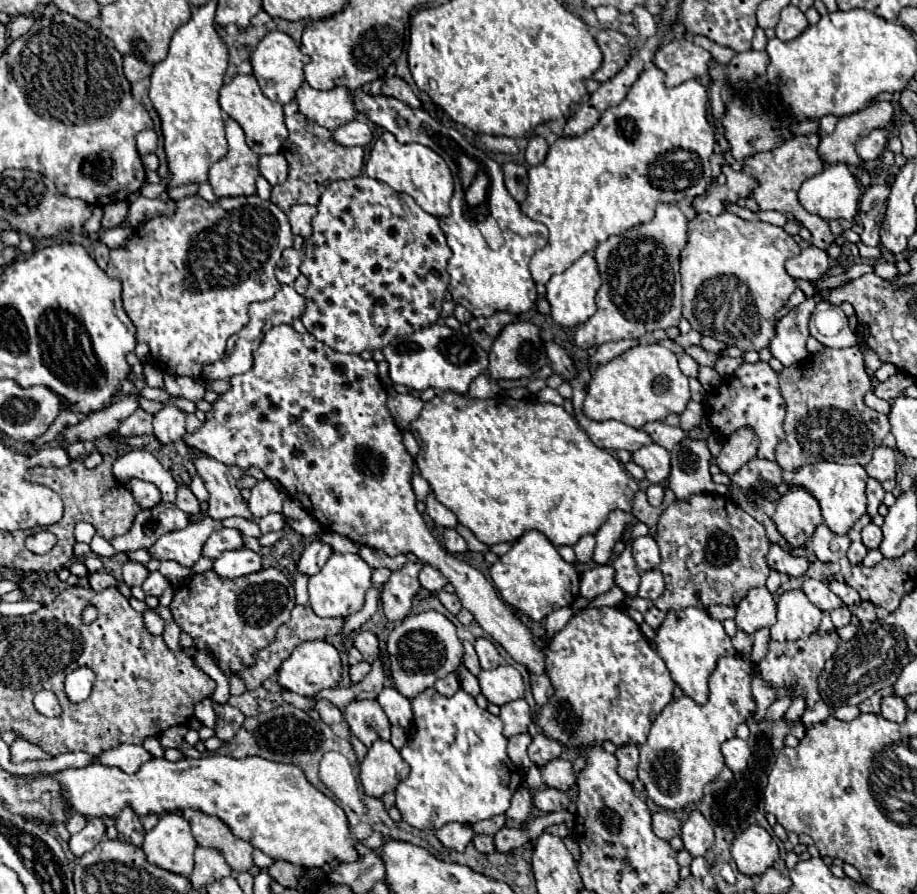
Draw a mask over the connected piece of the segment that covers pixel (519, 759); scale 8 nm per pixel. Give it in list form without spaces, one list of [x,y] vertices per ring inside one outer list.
[[[528,733],[516,735],[516,737],[512,737],[512,739],[508,741],[508,757],[512,759],[514,765],[524,767],[524,769],[530,769],[530,767],[532,767],[530,759],[528,759],[528,755],[526,755],[526,747],[530,745],[530,741],[532,741],[532,737],[530,737]]]

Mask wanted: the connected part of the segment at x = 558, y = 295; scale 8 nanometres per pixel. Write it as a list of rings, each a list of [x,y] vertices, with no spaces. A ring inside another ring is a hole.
[[[584,253],[578,261],[574,261],[564,273],[552,275],[546,283],[546,299],[550,303],[550,317],[558,327],[576,327],[588,321],[596,313],[596,291],[600,287],[598,265],[592,253]]]

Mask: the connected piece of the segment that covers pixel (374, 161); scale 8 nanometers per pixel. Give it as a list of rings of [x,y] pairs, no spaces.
[[[384,131],[376,143],[372,145],[368,163],[364,167],[364,173],[376,181],[382,181],[390,185],[394,191],[402,191],[414,197],[414,201],[430,215],[434,217],[448,217],[450,213],[450,197],[454,191],[452,185],[452,173],[446,165],[446,161],[434,153],[430,147],[424,147],[420,143],[398,143],[396,137],[388,131]]]

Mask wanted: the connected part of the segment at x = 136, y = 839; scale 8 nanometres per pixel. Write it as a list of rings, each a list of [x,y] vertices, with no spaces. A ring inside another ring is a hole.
[[[126,807],[126,809],[118,815],[118,819],[116,819],[116,829],[118,829],[118,833],[122,835],[122,837],[118,837],[120,841],[130,843],[130,845],[134,845],[134,847],[140,847],[140,845],[142,845],[146,831],[142,829],[140,817],[136,817],[130,807]]]

